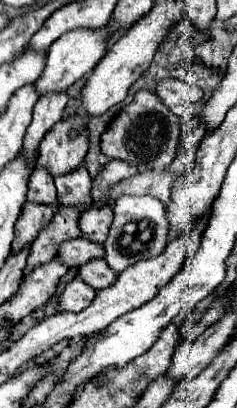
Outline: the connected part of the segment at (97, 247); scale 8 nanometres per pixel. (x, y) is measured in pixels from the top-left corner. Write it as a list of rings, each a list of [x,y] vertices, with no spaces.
[[[78,237],[78,239],[72,239],[68,243],[62,243],[58,257],[64,261],[64,265],[80,267],[92,259],[102,259],[104,247],[100,243],[92,243],[86,237]]]

